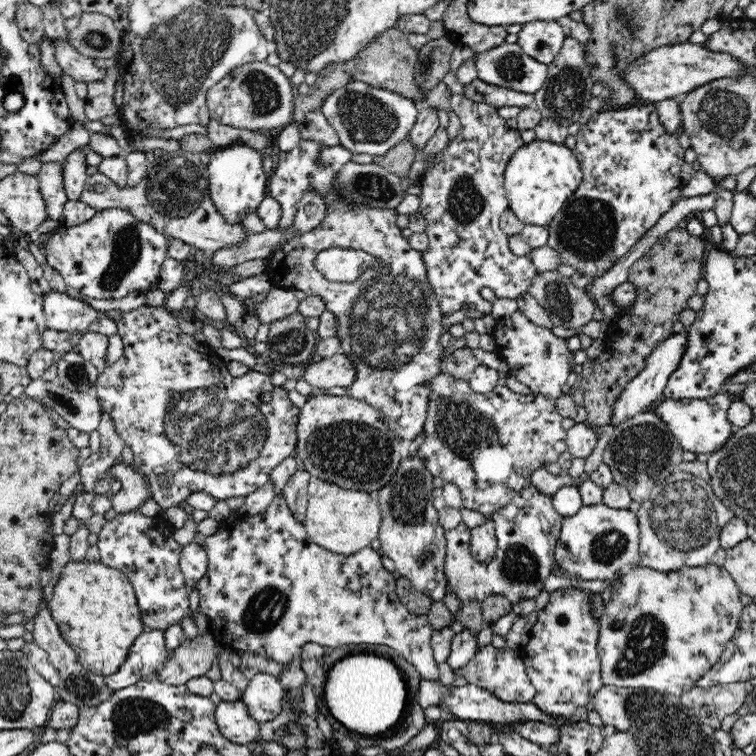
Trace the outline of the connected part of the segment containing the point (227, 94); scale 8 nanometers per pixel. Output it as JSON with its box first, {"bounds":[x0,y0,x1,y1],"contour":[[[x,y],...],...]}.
{"bounds":[206,61,294,132],"contour":[[[266,61],[249,62],[229,72],[220,82],[207,90],[206,104],[214,120],[234,128],[255,132],[270,128],[286,128],[292,123],[294,88],[276,66]]]}

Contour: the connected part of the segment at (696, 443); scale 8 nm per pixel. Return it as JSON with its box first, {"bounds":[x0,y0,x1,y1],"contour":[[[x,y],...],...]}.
{"bounds":[655,390,737,454],"contour":[[[720,390],[714,397],[708,398],[680,398],[680,400],[665,398],[658,404],[655,415],[669,427],[670,432],[682,445],[682,449],[698,454],[700,452],[710,454],[733,436],[734,427],[728,419],[727,411],[734,397],[737,395]]]}

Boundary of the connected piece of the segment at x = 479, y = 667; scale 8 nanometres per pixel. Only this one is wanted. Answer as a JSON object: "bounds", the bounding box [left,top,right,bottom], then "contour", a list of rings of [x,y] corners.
{"bounds":[458,645,536,703],"contour":[[[487,645],[481,648],[470,662],[459,670],[458,675],[464,676],[468,683],[496,695],[502,702],[532,703],[536,696],[536,689],[531,683],[525,668],[526,665],[522,662],[520,654],[508,645],[501,649]]]}

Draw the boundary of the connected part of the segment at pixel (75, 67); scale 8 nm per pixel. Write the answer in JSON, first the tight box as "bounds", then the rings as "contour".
{"bounds":[54,41,107,83],"contour":[[[54,41],[55,57],[63,72],[77,81],[85,83],[100,82],[107,70],[96,67],[90,57],[80,54],[69,41]]]}

